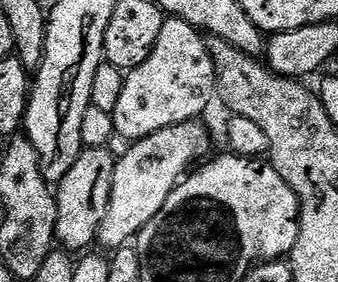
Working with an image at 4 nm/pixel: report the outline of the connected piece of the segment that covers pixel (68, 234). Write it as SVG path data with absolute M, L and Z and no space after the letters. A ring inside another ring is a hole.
M105 147L103 149L85 148L74 163L74 167L70 167L70 171L66 171L66 175L58 183L55 190L56 198L56 240L65 250L72 249L87 250L91 241L95 242L100 236L100 224L102 219L106 219L106 207L110 207L110 199L112 198L112 176L116 170L117 158L112 157L113 150Z

